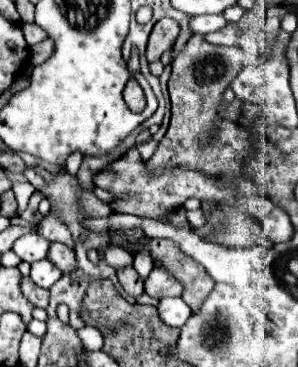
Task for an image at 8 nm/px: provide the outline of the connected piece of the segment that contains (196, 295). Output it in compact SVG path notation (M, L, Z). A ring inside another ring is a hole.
M144 239L138 245L132 245L132 253L138 253L142 247L150 251L156 263L164 263L164 267L168 267L168 271L180 279L184 285L182 299L192 307L192 311L198 311L200 303L214 287L214 279L204 271L204 267L186 255L172 239Z

